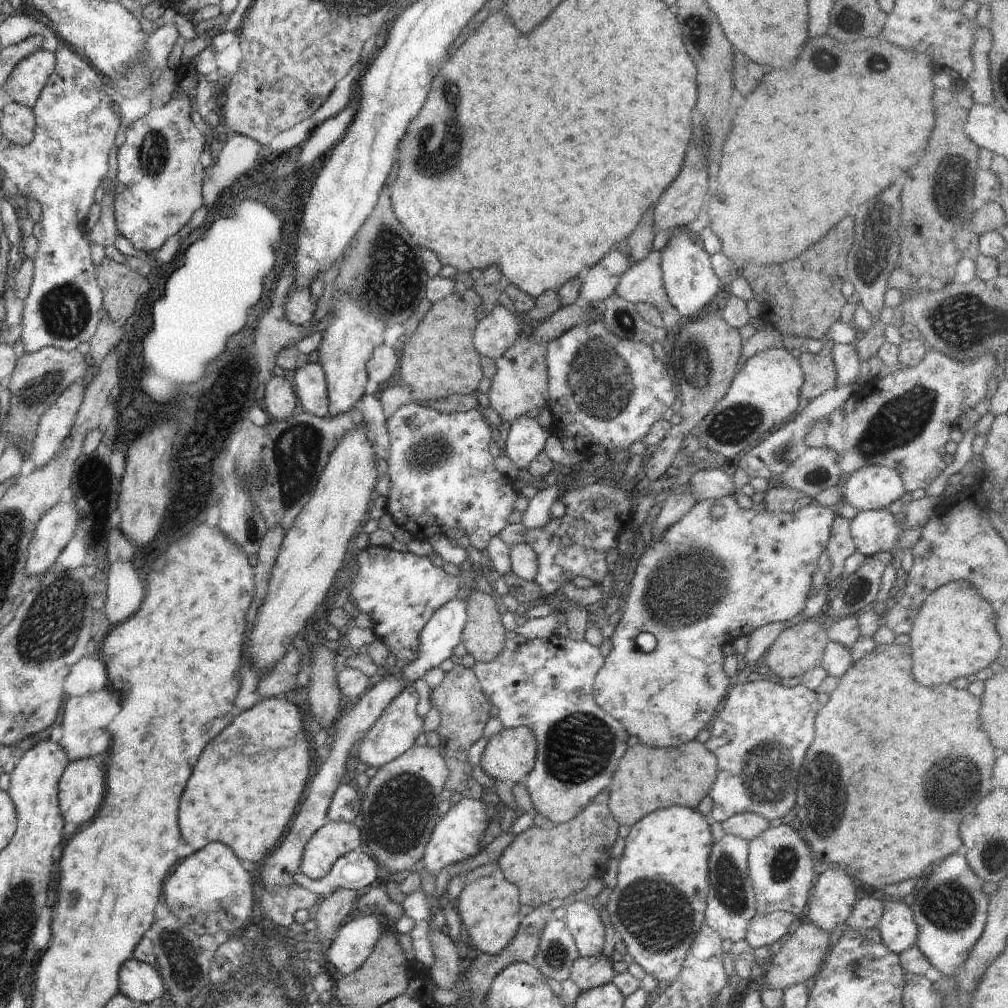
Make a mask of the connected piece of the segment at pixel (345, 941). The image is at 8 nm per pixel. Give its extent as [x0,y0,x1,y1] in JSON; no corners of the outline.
[323,915,383,975]

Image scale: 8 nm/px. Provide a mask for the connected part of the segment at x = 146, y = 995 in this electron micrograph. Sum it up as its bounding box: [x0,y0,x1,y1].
[120,958,166,1004]

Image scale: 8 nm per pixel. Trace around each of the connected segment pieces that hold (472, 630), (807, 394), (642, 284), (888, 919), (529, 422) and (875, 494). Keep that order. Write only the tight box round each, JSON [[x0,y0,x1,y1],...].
[[461,587,506,662],[798,342,837,401],[615,250,681,334],[876,899,918,955],[504,415,550,468],[841,464,905,511]]

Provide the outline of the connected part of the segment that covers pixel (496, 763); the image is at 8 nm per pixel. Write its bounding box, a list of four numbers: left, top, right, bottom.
[480,726,537,785]

